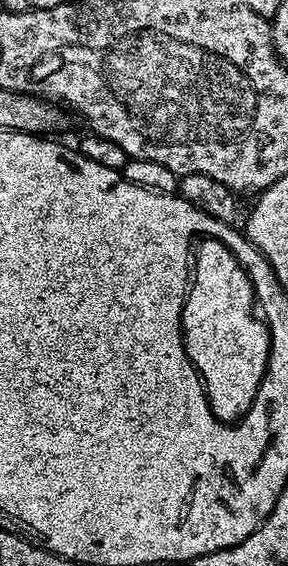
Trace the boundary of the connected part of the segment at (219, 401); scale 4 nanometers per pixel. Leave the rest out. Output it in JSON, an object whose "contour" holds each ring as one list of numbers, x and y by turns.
{"contour":[[200,238,198,243,193,251,193,274,189,279,187,300,183,306,183,344,191,363,199,370,212,413,216,419,231,425,246,415,257,397,257,389,263,374,267,372,271,333,262,318,254,319,251,316,251,310,257,307,255,291,237,257,233,257,233,253,229,253,229,249,225,249,225,245,216,239]]}

